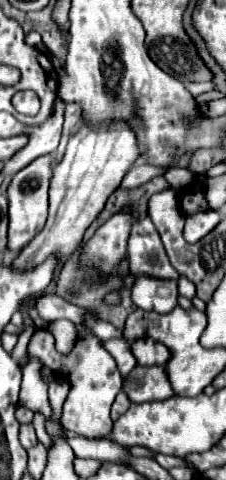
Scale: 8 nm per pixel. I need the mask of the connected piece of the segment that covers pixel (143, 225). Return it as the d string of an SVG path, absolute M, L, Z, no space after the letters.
M147 212L137 214L131 226L127 252L129 252L131 272L143 272L155 278L175 278L177 280L179 274L171 266L165 254L165 248L161 244L161 238Z

